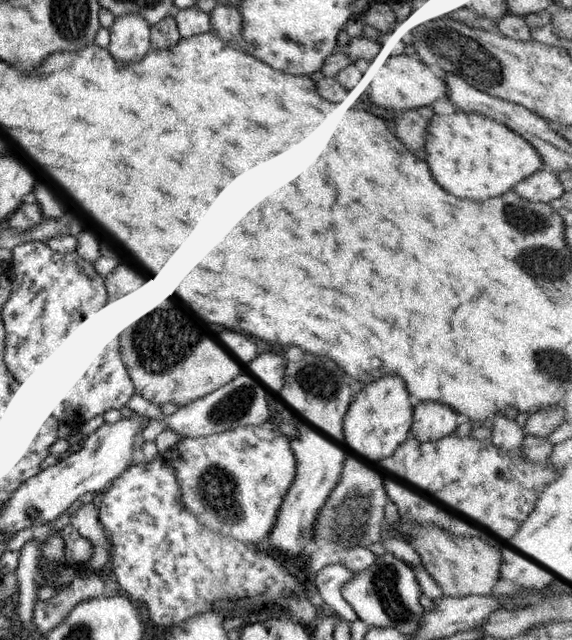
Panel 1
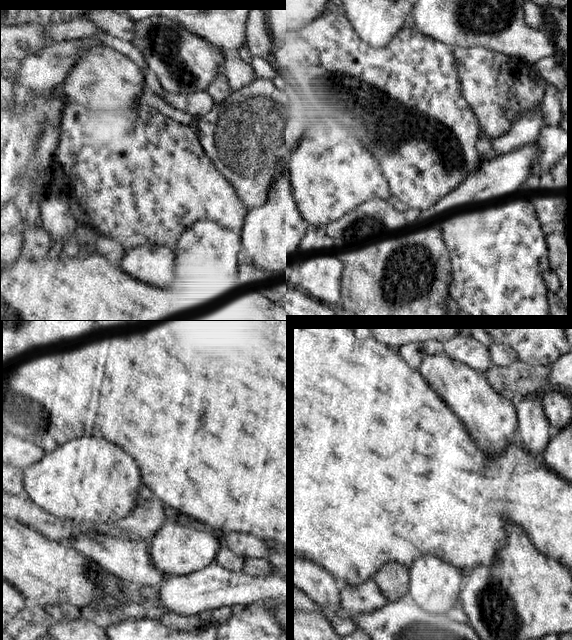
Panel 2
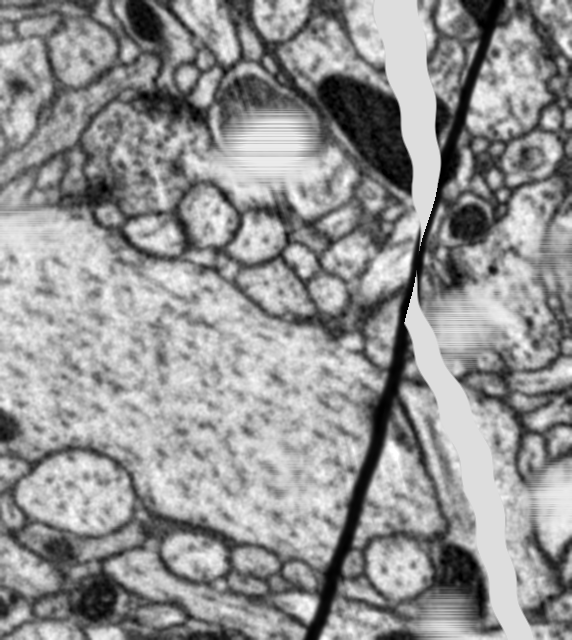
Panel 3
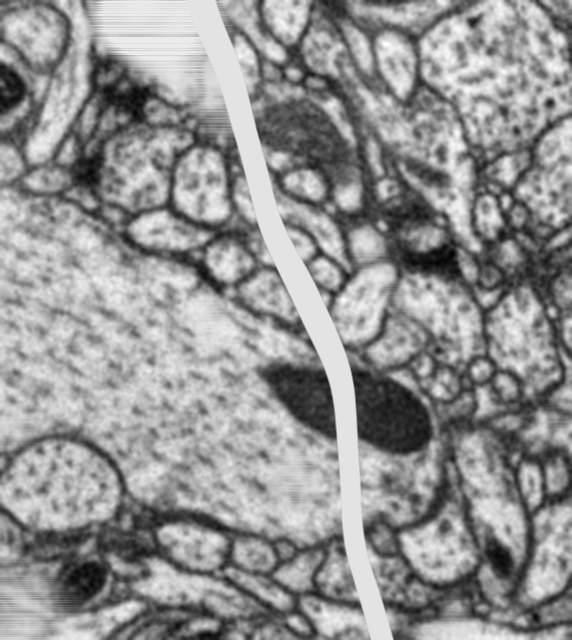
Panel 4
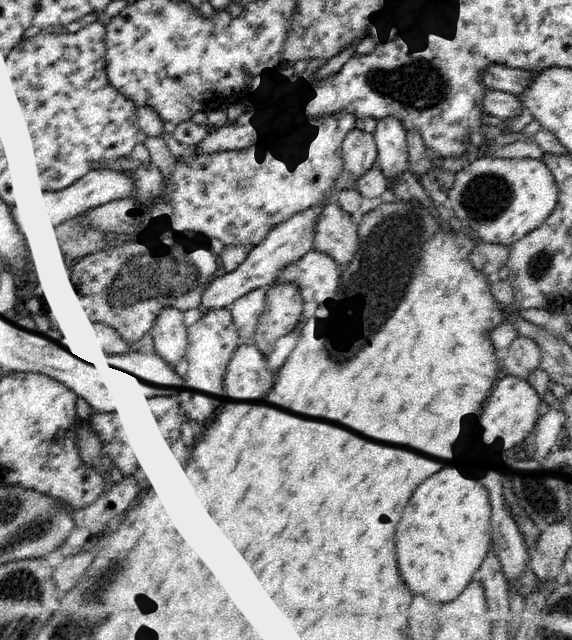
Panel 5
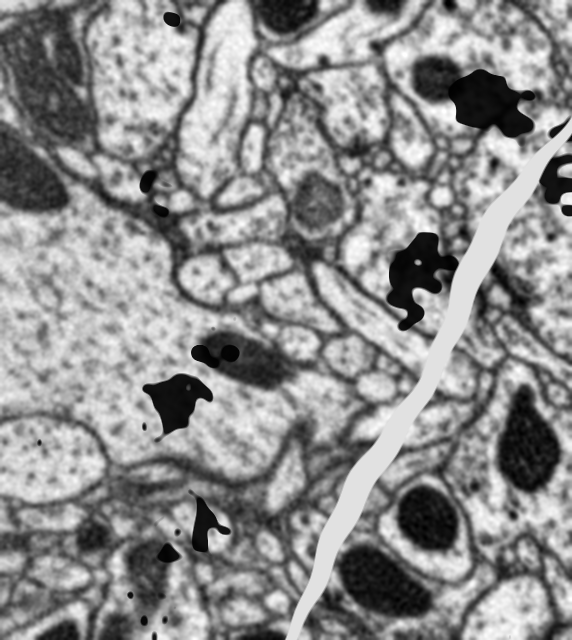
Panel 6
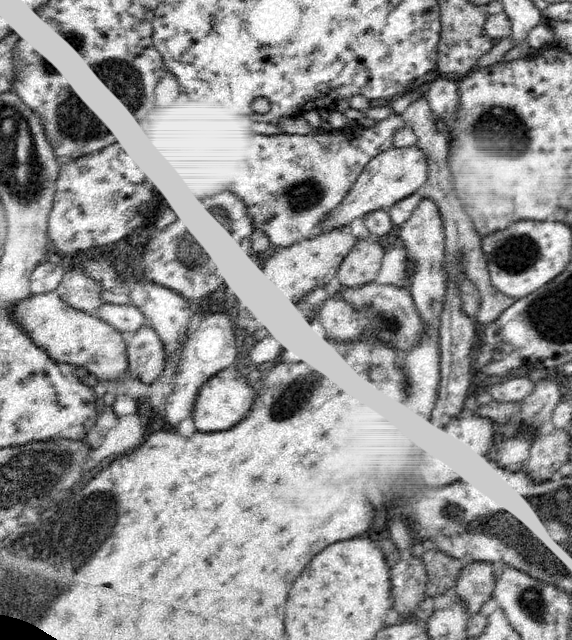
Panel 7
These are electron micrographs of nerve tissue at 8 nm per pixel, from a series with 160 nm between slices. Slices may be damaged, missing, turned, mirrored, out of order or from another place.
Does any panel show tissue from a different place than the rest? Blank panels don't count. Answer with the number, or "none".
none

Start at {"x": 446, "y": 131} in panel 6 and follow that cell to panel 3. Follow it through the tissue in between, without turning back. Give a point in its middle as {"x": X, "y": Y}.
{"x": 497, "y": 76}

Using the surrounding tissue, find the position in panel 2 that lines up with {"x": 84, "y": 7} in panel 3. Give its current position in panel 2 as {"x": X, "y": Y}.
{"x": 84, "y": 22}

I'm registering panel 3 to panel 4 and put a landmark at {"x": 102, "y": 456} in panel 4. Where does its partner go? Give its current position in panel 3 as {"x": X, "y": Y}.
{"x": 109, "y": 457}

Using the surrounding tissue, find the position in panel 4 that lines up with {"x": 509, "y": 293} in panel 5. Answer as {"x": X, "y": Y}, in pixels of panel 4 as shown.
{"x": 319, "y": 539}

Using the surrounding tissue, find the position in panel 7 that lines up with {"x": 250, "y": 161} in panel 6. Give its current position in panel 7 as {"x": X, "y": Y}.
{"x": 116, "y": 315}

